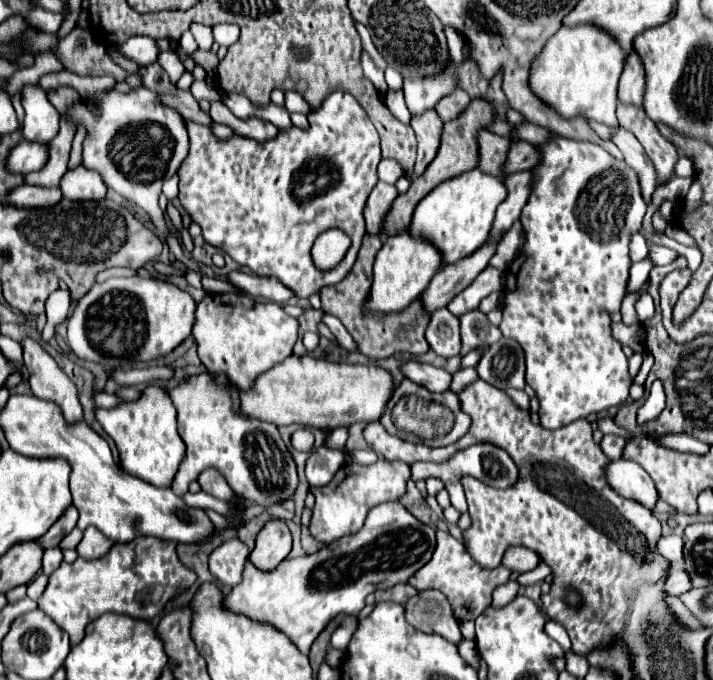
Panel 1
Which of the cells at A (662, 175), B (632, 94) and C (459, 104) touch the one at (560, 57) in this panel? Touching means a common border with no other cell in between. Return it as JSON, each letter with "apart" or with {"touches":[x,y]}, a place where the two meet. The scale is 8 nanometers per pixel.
{"A":{"touches":[615,112]},"B":{"touches":[620,75]},"C":"apart"}

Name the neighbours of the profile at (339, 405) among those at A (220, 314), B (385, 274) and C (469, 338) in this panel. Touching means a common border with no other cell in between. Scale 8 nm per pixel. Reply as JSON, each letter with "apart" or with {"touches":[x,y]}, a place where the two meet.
{"A":{"touches":[265,371]},"B":"apart","C":"apart"}

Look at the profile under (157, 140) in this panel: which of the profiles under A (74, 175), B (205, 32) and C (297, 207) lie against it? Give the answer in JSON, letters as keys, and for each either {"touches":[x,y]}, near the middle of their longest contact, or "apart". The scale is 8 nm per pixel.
{"A":{"touches":[97,173]},"B":"apart","C":{"touches":[188,147]}}

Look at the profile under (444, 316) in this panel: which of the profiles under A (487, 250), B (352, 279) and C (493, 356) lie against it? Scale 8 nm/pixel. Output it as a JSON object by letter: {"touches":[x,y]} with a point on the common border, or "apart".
{"A":{"touches":[437,309]},"B":{"touches":[424,333]},"C":"apart"}

